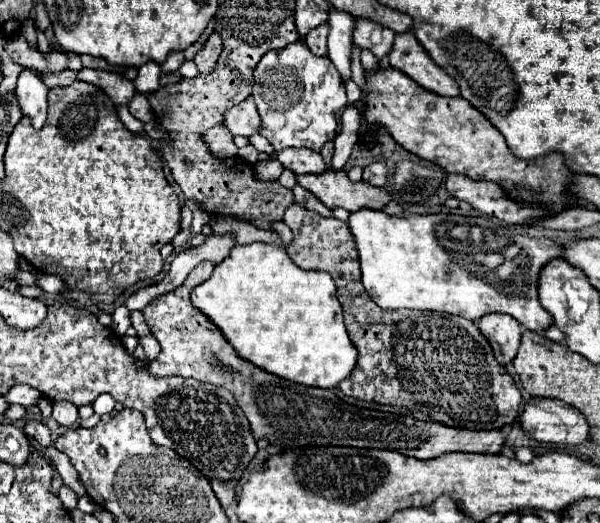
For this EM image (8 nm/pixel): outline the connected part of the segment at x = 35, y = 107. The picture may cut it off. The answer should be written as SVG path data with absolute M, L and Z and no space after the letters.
M24 69L16 83L16 99L22 115L30 119L34 129L42 129L46 121L46 97L48 87L42 83L42 79L32 69Z

